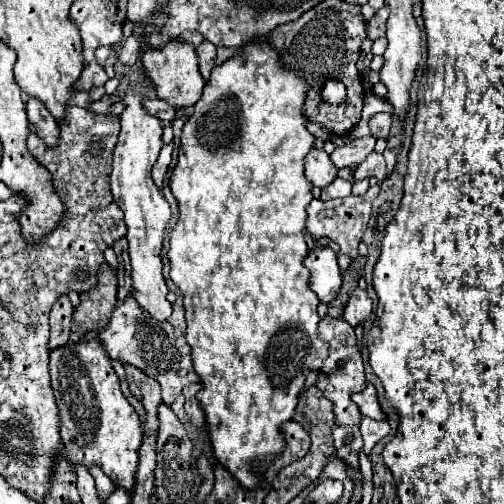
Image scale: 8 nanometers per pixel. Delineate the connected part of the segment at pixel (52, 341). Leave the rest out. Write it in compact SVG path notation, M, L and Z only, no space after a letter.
M59 296L57 302L51 308L51 338L49 338L49 348L65 346L71 336L71 316L73 316L73 306L69 296Z

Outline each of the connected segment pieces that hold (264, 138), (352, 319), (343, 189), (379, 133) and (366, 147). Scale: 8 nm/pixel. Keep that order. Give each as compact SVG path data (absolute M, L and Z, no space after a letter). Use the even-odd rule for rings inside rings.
M247 44L245 54L235 56L221 66L217 66L211 72L211 78L207 80L207 86L203 88L201 100L195 104L193 116L183 126L181 136L181 148L179 148L179 162L171 176L171 192L179 202L179 220L175 228L171 230L171 244L169 244L169 260L171 260L171 280L177 284L177 288L183 292L183 304L185 304L185 320L187 320L187 344L191 346L191 360L193 368L201 378L203 390L197 394L199 406L205 414L205 422L209 428L213 454L217 462L231 472L231 476L239 482L245 490L255 490L261 486L263 478L253 466L255 460L273 460L283 454L285 446L285 434L281 432L281 426L293 418L297 410L297 398L303 390L305 378L311 370L321 370L323 360L327 358L327 344L319 340L317 336L317 304L319 298L315 292L311 292L311 272L307 274L307 268L303 266L303 258L307 256L309 248L303 236L305 228L305 208L313 200L311 196L311 184L307 182L303 174L303 160L313 148L313 136L305 128L305 116L301 112L301 106L305 102L307 94L307 82L303 78L295 76L293 72L279 66L279 54L271 50L269 44Z
M355 288L353 294L351 294L351 298L349 298L349 302L347 302L347 306L345 306L343 318L351 326L359 326L365 320L369 320L371 310L373 310L373 306L371 306L371 298L367 296L367 292L361 290L361 288Z
M335 178L329 186L323 188L321 198L323 200L333 200L333 198L345 198L351 194L351 182L343 180L343 178Z
M375 114L371 120L369 120L369 128L371 128L371 134L375 138L389 138L389 128L391 128L391 114Z
M367 136L367 138L357 138L351 140L339 148L335 148L335 152L331 154L331 162L335 164L335 168L353 168L357 164L361 164L375 148L375 138Z

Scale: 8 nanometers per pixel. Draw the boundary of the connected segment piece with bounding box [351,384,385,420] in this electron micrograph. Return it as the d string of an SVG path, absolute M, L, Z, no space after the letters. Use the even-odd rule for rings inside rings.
M367 384L367 388L363 392L357 392L351 396L353 402L359 406L363 416L369 416L373 420L385 420L385 414L377 402L377 394L375 394L375 386Z

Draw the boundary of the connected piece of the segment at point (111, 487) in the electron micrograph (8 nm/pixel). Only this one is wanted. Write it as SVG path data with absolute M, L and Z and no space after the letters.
M91 466L91 476L95 478L95 486L97 486L97 494L101 500L107 500L113 492L115 492L115 484L103 474L103 470L99 466Z

